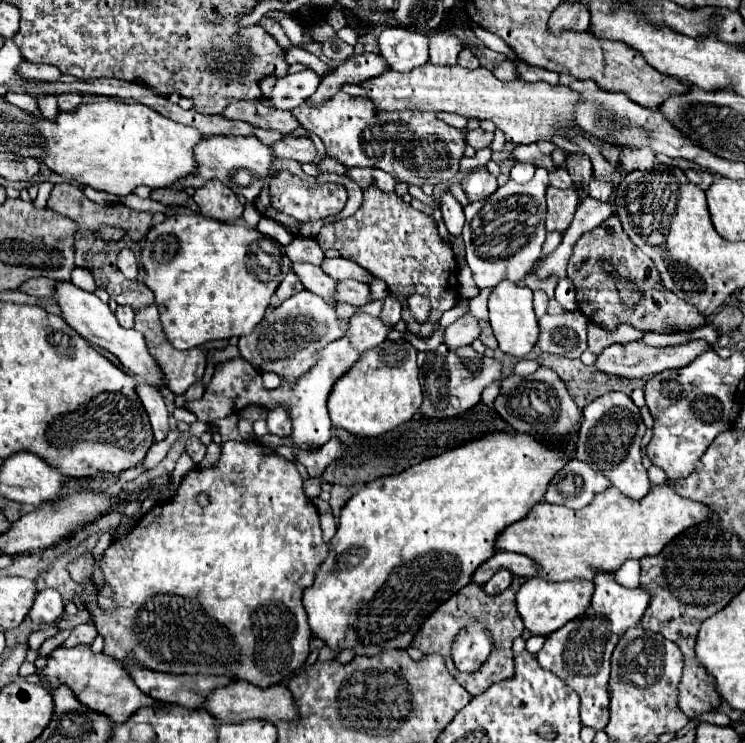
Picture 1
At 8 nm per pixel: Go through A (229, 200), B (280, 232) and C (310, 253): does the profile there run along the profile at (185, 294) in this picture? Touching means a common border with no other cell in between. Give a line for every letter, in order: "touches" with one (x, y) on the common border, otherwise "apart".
A: touches (215, 218)
B: touches (271, 237)
C: touches (287, 255)

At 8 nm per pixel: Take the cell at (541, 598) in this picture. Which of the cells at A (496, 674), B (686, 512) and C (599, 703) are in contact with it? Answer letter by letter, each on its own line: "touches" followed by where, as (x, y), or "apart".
A: touches (516, 605)
B: touches (564, 580)
C: touches (580, 615)

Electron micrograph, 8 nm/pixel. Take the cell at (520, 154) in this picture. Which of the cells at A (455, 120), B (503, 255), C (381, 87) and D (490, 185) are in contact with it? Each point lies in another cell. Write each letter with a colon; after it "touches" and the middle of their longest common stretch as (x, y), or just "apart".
A: apart
B: touches (543, 167)
C: touches (527, 143)
D: apart

